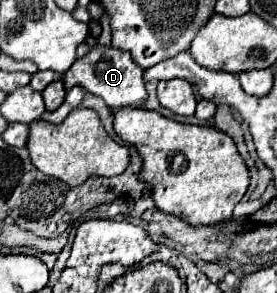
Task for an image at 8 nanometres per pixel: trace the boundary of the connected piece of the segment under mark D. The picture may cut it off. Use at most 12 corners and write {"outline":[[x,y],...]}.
{"outline":[[96,45],[64,75],[114,111],[144,107],[144,69]]}

